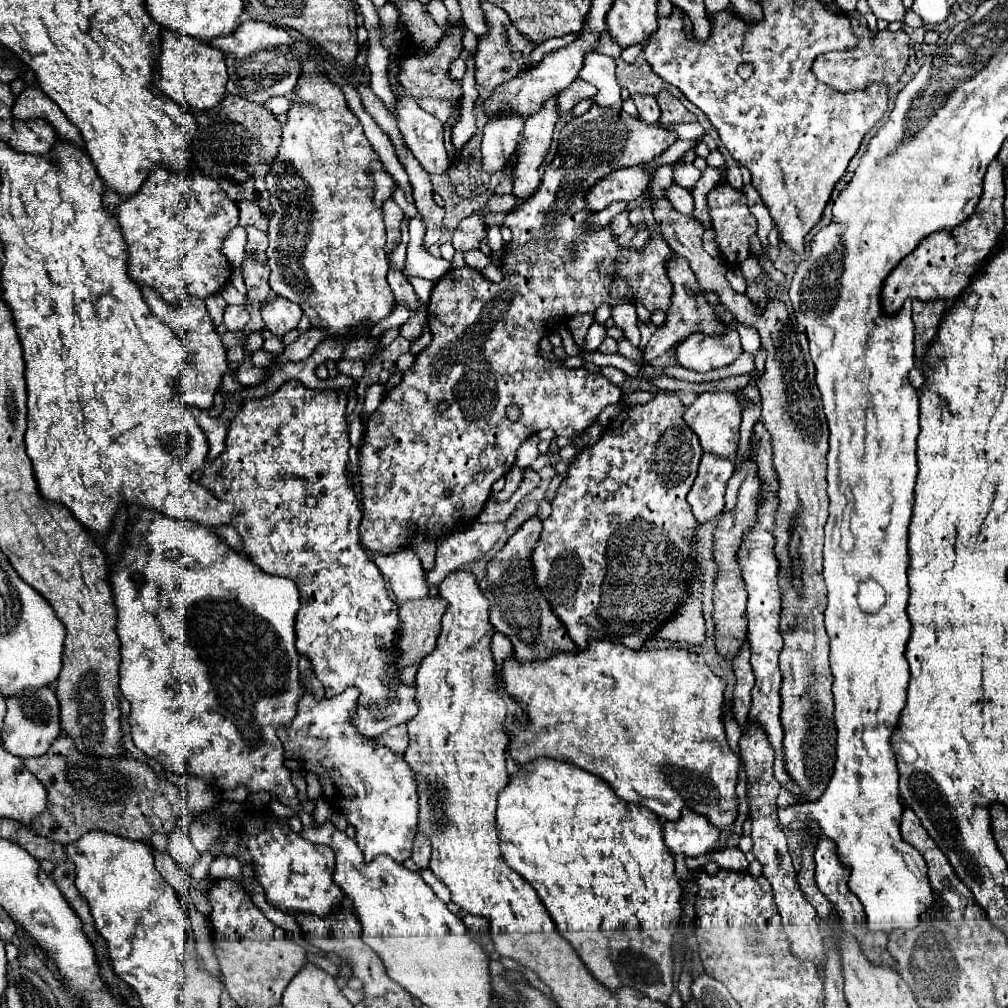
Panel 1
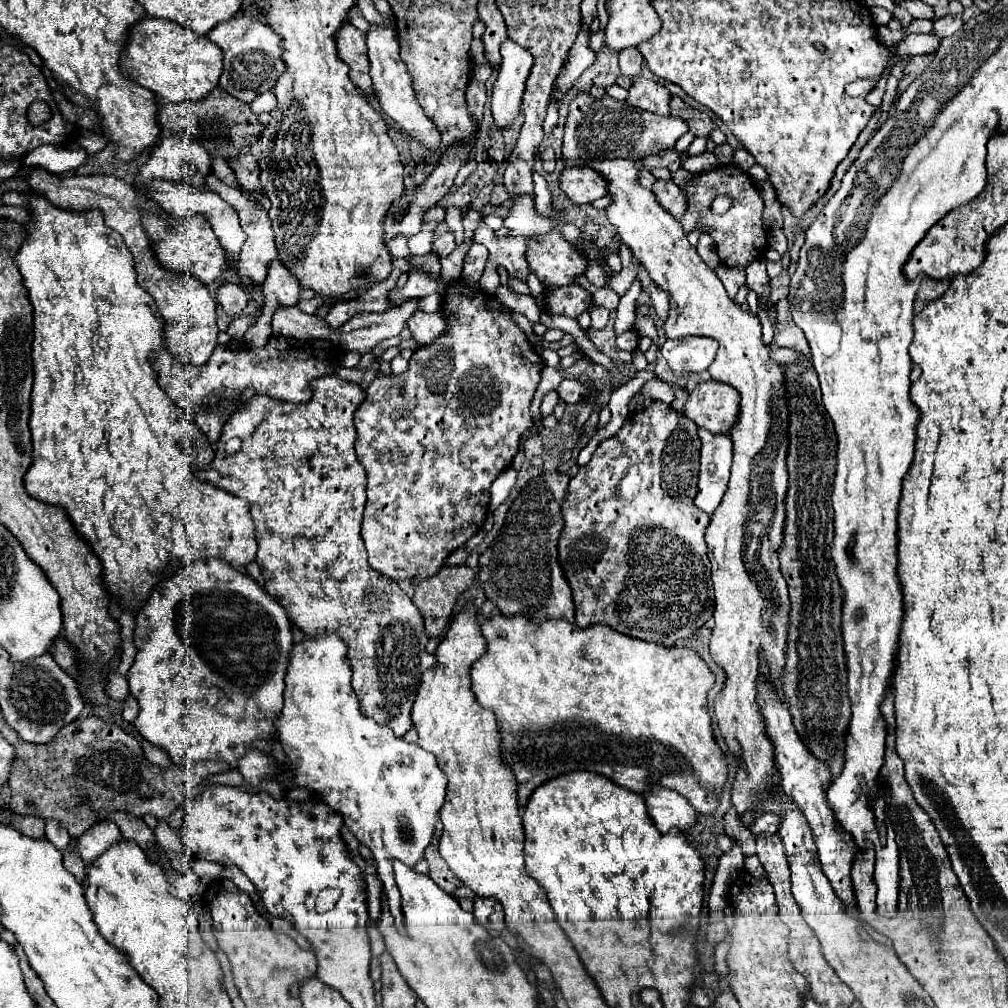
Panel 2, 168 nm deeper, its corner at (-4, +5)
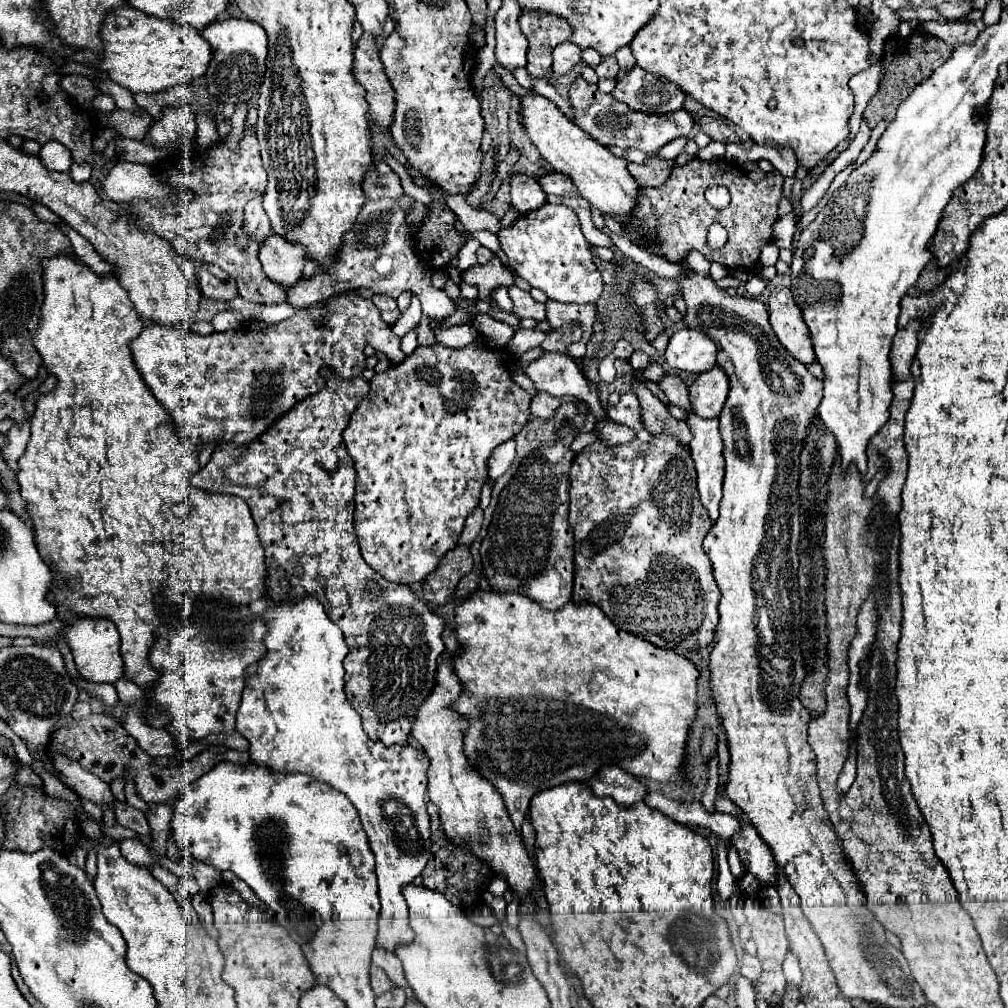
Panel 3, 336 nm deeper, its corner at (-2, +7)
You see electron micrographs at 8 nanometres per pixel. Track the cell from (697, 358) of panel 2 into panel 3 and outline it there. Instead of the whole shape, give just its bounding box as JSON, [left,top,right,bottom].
[665,329,715,373]

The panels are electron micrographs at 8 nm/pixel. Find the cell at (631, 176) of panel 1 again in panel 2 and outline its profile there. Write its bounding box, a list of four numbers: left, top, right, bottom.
[561,167,609,203]

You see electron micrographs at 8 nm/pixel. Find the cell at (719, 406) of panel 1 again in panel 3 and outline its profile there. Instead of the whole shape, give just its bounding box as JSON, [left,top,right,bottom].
[689,367,729,419]

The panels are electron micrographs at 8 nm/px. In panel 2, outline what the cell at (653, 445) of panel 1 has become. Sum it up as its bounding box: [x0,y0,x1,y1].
[557,401,713,647]

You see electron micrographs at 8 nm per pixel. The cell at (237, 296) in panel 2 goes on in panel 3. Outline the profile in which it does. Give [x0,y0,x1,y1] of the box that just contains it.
[197,263,237,301]

